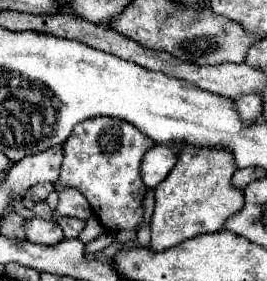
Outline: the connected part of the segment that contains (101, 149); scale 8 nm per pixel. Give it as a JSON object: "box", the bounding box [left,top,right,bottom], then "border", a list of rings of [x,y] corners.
{"box":[55,117,155,231],"border":[[[93,117],[81,121],[75,125],[71,137],[63,143],[63,165],[61,175],[55,181],[55,189],[59,189],[59,185],[75,185],[75,189],[79,189],[89,201],[97,219],[109,231],[139,231],[147,193],[147,187],[141,181],[141,159],[143,153],[153,145],[155,141],[151,141],[151,137],[123,119]]]}

